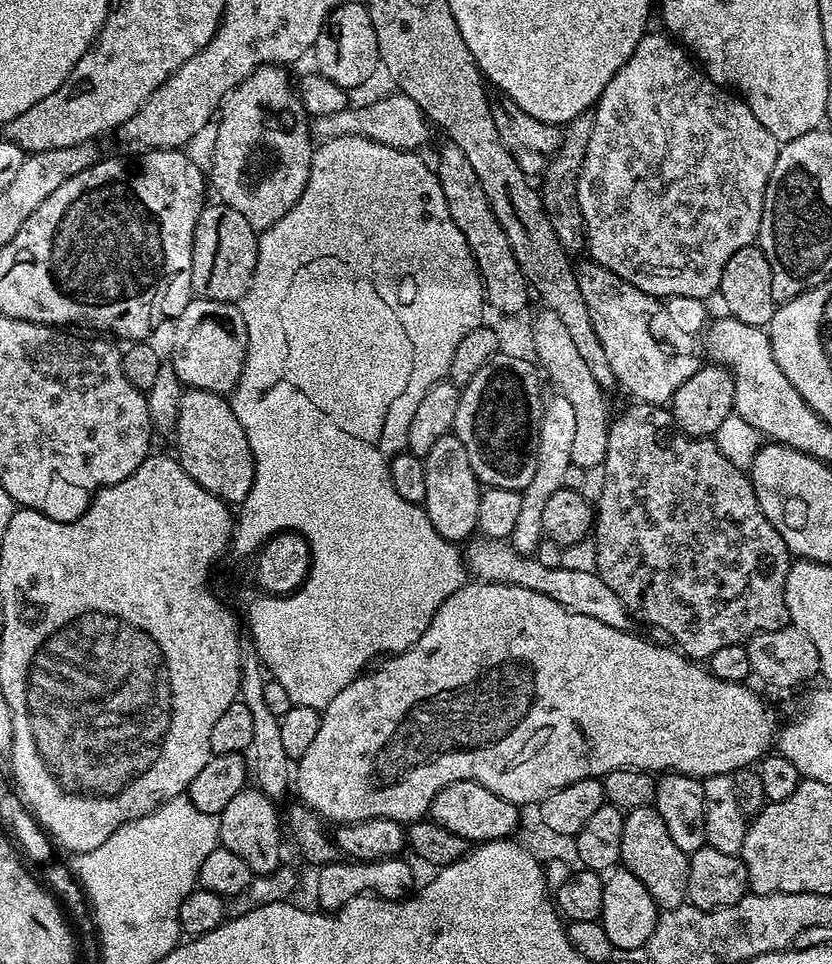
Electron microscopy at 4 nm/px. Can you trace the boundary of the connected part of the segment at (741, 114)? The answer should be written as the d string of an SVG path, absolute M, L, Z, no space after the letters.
M645 34L640 39L634 54L624 63L622 70L610 78L606 90L602 90L594 105L594 134L590 134L590 146L586 146L586 158L578 178L578 206L582 206L586 252L603 268L618 274L618 278L630 282L630 286L638 286L638 290L646 294L661 298L685 296L707 301L708 296L715 297L719 293L722 270L726 270L726 262L730 262L731 256L757 243L768 175L770 170L774 170L774 162L782 144L774 138L774 134L770 134L770 130L766 130L766 126L762 126L762 122L758 122L758 118L754 118L750 106L739 95L715 84L703 67L675 39L667 35L652 35Z

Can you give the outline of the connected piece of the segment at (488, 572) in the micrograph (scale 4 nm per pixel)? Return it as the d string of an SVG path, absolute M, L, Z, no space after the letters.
M476 538L467 545L466 564L473 577L490 584L513 584L522 586L526 590L534 590L538 594L546 594L546 598L554 598L566 610L574 614L586 614L586 618L598 618L598 622L606 622L606 626L614 626L614 630L629 631L634 624L633 617L628 608L602 582L602 578L594 570L588 572L584 568L551 568L542 566L542 562L536 560L535 555L523 556L518 550L514 550L511 543L502 540L490 540L487 538Z

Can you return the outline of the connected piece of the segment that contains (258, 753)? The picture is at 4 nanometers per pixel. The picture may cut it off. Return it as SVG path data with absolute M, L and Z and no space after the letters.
M255 654L245 655L240 661L239 699L250 709L250 715L254 718L254 738L250 749L250 756L254 761L254 784L262 794L268 796L269 800L280 802L280 799L290 792L290 785L294 780L294 768L282 742L280 717L270 714L270 709L266 707L266 698L262 695L265 683L266 672L260 663L260 657Z

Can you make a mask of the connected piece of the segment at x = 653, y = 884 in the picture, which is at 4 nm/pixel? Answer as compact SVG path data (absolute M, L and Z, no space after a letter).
M655 806L625 815L620 864L650 890L650 898L654 898L657 909L681 908L687 901L688 857L689 853L678 850L678 845L670 839L670 830L666 830L666 822L662 822L662 814L658 814Z

